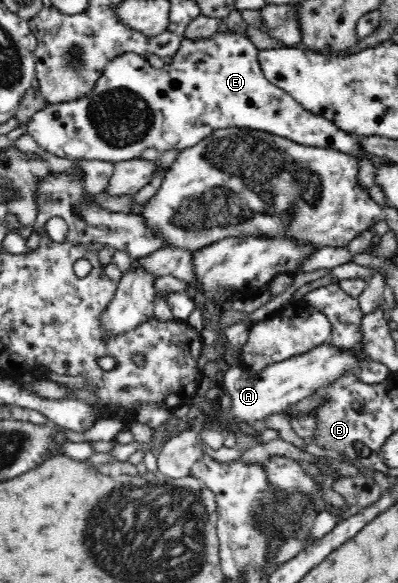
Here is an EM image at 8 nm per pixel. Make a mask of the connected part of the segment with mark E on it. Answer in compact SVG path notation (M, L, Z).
M228 30L199 38L187 31L169 65L154 68L139 55L120 56L107 65L96 89L89 96L71 103L46 104L45 109L31 117L25 130L45 151L73 161L100 159L114 164L139 158L147 148L157 149L159 154L171 149L181 151L217 129L247 127L291 138L299 144L334 149L359 161L369 159L374 165L382 163L381 159L363 148L358 136L338 129L329 119L306 111L287 91L270 83L262 71L259 55L259 49L246 35Z

